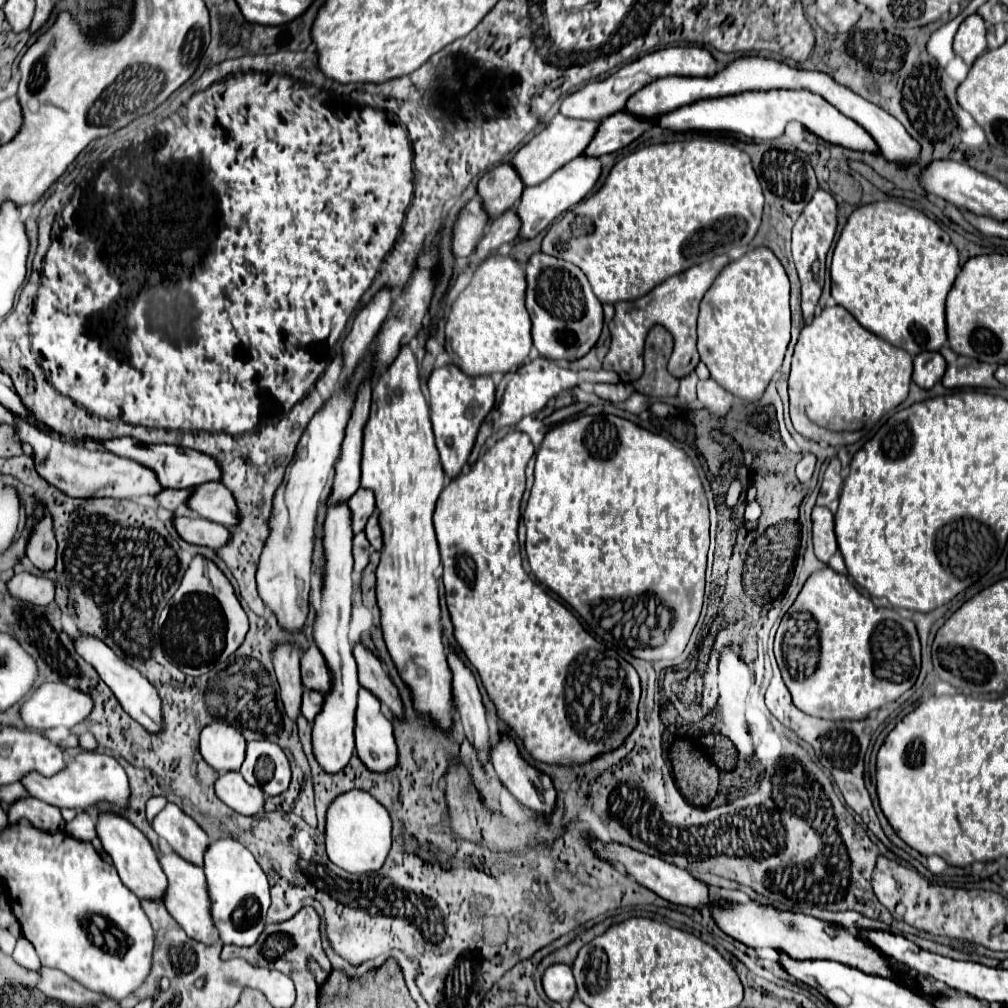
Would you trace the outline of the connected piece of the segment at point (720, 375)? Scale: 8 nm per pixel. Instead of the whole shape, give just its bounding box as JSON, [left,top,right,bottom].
[697,247,789,401]

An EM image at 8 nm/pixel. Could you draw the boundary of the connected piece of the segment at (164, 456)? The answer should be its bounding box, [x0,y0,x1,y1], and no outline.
[99,437,223,489]

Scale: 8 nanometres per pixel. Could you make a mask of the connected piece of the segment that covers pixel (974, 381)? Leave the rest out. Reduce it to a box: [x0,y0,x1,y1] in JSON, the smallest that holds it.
[941,345,999,389]

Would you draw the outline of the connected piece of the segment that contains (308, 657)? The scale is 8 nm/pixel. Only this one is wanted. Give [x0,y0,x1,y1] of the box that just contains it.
[301,645,333,695]

